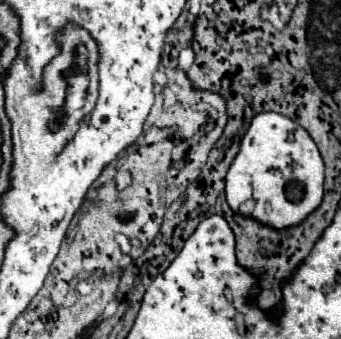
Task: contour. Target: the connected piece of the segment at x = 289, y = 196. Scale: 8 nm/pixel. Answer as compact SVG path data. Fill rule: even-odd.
M260 112L252 118L248 132L240 142L240 152L226 174L226 202L234 212L252 202L250 212L240 212L272 224L272 228L292 228L320 206L324 196L324 162L316 142L300 124L276 114Z

